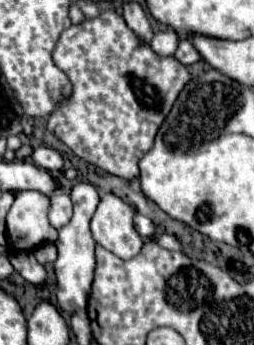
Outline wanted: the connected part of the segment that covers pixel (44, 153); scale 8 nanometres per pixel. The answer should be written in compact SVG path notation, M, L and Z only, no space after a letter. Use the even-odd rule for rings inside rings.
M39 146L33 152L33 162L49 172L59 172L63 168L63 156L55 148L49 148L49 146Z

